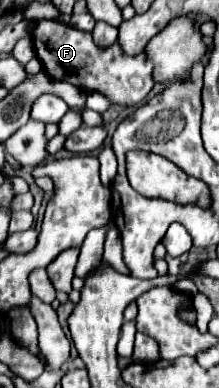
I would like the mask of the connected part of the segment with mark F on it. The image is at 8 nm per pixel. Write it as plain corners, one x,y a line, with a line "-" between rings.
36,19
32,23
32,43
50,79
68,81
84,93
100,93
108,97
112,105
136,105
152,91
154,79
150,79
150,63
146,63
144,53
136,57
122,55
122,47
118,47
118,43
100,49
94,45
92,33
68,27
60,21

